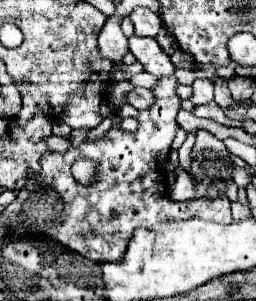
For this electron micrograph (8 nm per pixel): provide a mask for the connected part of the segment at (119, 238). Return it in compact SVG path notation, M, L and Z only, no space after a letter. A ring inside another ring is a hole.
M161 77L155 93L155 105L147 111L139 113L139 129L137 133L127 133L121 129L111 129L103 139L95 143L81 143L79 147L71 147L67 153L45 153L41 161L41 173L29 179L29 185L17 193L17 209L25 209L25 201L37 193L37 189L53 189L57 197L61 197L61 213L45 225L45 235L49 229L49 237L61 241L61 245L89 257L95 263L119 261L127 249L127 241L135 227L153 227L155 223L165 221L183 221L189 217L207 219L215 223L231 221L231 203L227 197L219 199L193 199L185 203L175 203L169 199L166 191L166 175L162 167L167 161L171 141L177 131L175 115L181 107L181 99L177 97L177 79ZM89 155L89 159L99 161L99 177L93 185L83 187L71 175L71 165L77 157Z

